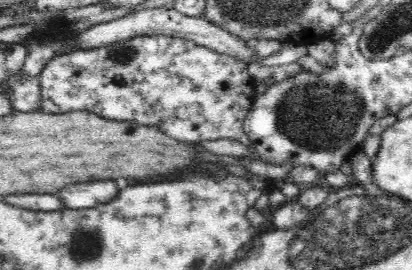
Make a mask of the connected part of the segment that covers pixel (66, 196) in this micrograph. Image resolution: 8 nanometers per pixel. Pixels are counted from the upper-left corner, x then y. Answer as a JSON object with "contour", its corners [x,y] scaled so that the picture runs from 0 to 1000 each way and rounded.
{"contour":[[[248,667],[248,674],[199,674],[199,681],[165,681],[165,696],[150,696],[141,726],[155,741],[160,770],[228,770],[238,756],[252,756],[272,741],[286,719],[277,667]]]}

